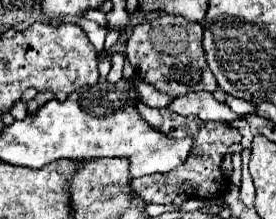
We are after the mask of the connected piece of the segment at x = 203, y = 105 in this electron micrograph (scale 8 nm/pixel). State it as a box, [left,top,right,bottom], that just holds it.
[169,92,241,122]

